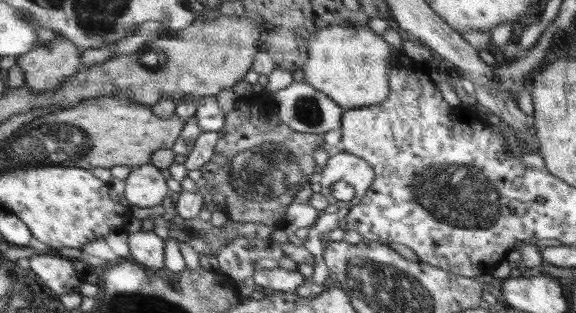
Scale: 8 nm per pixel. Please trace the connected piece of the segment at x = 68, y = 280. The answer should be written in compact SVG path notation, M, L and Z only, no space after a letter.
M40 254L28 258L29 269L46 283L55 294L78 293L82 279L74 270L73 261L62 256Z

